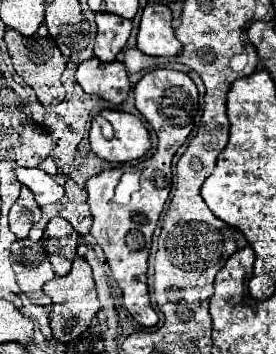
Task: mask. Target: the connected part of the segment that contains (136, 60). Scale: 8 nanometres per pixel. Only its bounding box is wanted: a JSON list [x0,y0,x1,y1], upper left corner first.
[124,49,156,73]

